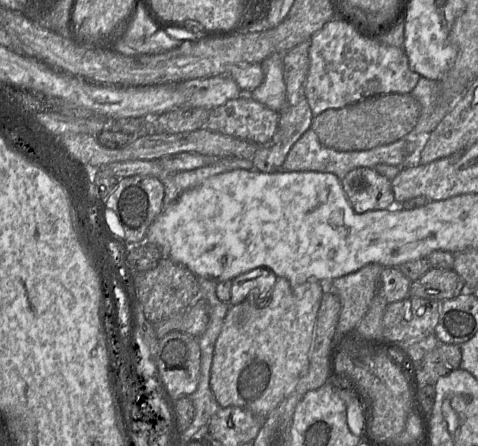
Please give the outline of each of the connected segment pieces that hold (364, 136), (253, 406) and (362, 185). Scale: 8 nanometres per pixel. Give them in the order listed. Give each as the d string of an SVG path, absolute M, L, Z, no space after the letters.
M412 94L373 96L338 109L327 109L314 116L310 129L326 147L337 151L368 150L405 138L416 126L420 103Z
M277 278L271 294L264 305L257 306L253 300L246 300L236 305L230 305L230 308L224 318L221 333L215 344L210 387L215 396L215 399L221 407L237 406L251 411L257 416L267 418L268 415L278 406L278 404L285 398L294 385L307 374L310 359L309 352L313 339L313 331L316 324L318 310L321 304L323 294L327 291L327 285L321 281L307 281L301 284L293 284L286 278Z
M355 168L340 181L347 199L357 213L389 209L396 205L391 181L373 168Z

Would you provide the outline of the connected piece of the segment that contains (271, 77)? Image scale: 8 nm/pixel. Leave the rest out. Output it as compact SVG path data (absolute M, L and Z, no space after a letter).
M273 54L262 63L264 79L251 93L244 93L269 109L280 112L286 97L286 85L283 76L283 54Z

